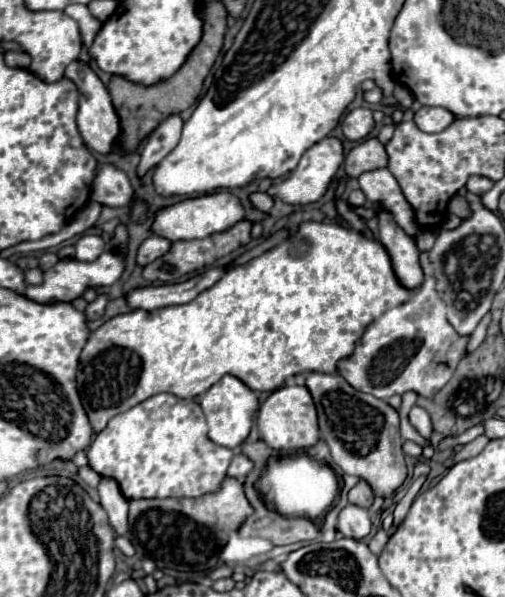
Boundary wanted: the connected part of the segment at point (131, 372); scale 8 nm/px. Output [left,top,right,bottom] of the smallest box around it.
[78,222,412,432]

